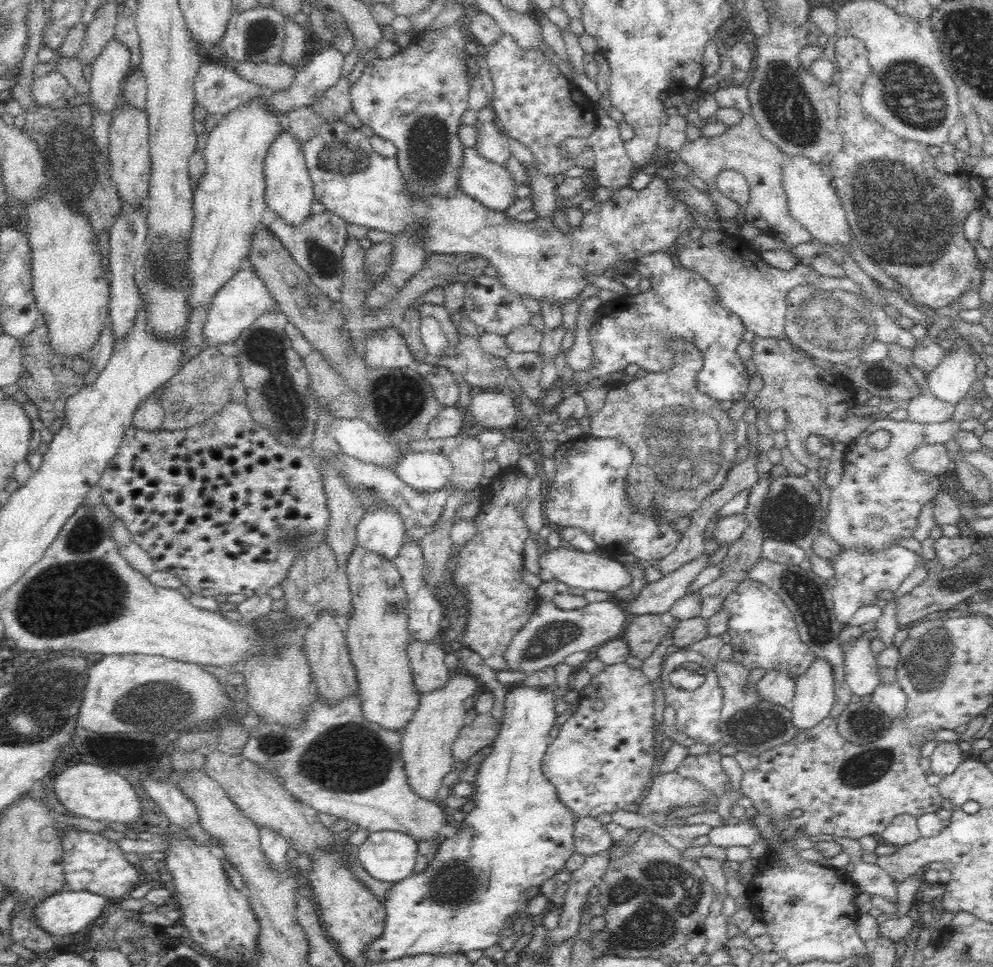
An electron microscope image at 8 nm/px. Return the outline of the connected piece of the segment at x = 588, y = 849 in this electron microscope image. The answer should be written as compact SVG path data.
M597 818L577 820L573 836L575 852L586 857L608 851L613 844L607 826Z

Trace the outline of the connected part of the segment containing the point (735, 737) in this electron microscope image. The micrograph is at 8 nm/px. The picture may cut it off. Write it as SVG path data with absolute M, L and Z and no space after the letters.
M731 658L726 661L719 659L712 662L713 669L718 677L718 685L724 693L724 708L720 716L719 730L721 740L736 748L739 752L748 752L760 758L762 752L772 750L780 744L790 742L800 733L792 723L792 714L784 706L771 704L768 700L761 700L757 685L748 686L750 671L744 665Z

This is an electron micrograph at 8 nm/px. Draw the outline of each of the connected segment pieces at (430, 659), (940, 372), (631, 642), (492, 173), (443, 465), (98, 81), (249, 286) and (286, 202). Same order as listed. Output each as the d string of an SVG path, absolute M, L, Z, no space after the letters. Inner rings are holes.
M409 638L406 650L414 687L420 696L444 688L451 680L444 663L445 647Z
M956 344L927 376L932 394L954 406L968 395L973 382L977 380L975 354L972 348L963 348L965 345L971 344Z
M669 612L643 614L627 623L622 637L630 649L630 656L646 660L656 650L664 634L673 631L676 623Z
M474 147L463 148L457 173L460 192L489 210L504 213L517 201L513 198L513 193L518 185L508 169L502 164L482 158Z
M429 451L408 453L394 469L406 486L418 492L445 489L453 473L452 463L446 455Z
M112 38L93 62L89 81L89 102L100 112L111 113L121 102L121 86L133 71L130 53L121 40Z
M247 257L237 274L213 296L207 312L207 321L204 328L205 348L215 348L222 344L236 344L240 334L250 328L250 325L262 313L276 309L274 297L259 280L253 265Z
M287 127L269 146L263 162L265 176L265 202L267 209L280 216L289 226L304 224L312 216L315 200L312 179L306 167L301 142L288 131Z

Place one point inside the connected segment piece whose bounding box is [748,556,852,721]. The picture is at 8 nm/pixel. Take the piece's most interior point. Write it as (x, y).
(808, 596)

